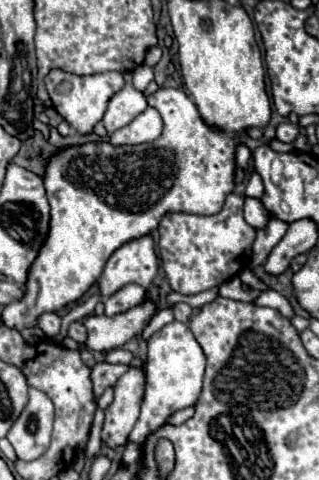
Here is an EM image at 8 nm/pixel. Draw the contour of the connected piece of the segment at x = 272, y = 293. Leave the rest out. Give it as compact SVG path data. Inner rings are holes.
M266 290L266 292L262 292L260 298L256 300L256 304L258 304L258 306L276 308L276 310L278 310L282 316L286 316L286 318L292 318L292 316L294 316L292 304L290 304L282 294L278 294L276 290Z

